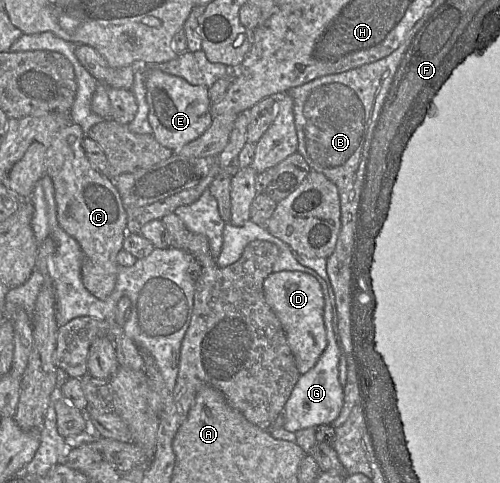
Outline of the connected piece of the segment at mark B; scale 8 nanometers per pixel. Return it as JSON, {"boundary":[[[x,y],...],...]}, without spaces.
{"boundary":[[[402,43],[396,50],[394,50],[392,53],[390,53],[388,56],[381,58],[377,61],[359,66],[354,69],[350,69],[348,71],[344,71],[341,73],[336,73],[336,74],[330,74],[330,75],[325,75],[322,77],[319,77],[317,79],[314,79],[308,83],[305,83],[303,85],[300,85],[298,87],[294,87],[290,89],[288,93],[294,101],[294,117],[295,117],[295,127],[297,131],[297,137],[298,137],[298,148],[297,152],[303,156],[311,170],[319,172],[323,175],[325,175],[330,181],[332,181],[338,188],[338,195],[340,198],[340,222],[341,222],[341,227],[340,227],[340,232],[337,237],[336,241],[336,246],[333,251],[333,253],[327,258],[327,263],[326,263],[326,271],[328,274],[328,277],[330,279],[330,283],[332,286],[333,290],[330,290],[329,296],[330,300],[332,303],[332,328],[333,328],[333,333],[335,337],[335,341],[338,347],[338,352],[339,356],[346,356],[347,357],[347,351],[350,348],[350,334],[349,334],[349,276],[350,276],[350,258],[351,258],[351,252],[352,252],[352,245],[353,245],[353,234],[354,234],[354,224],[356,221],[356,210],[357,210],[357,205],[358,205],[358,198],[359,198],[359,193],[360,193],[360,188],[362,184],[362,178],[363,178],[363,171],[364,171],[364,166],[365,166],[365,161],[367,157],[367,151],[369,147],[369,142],[371,138],[371,134],[375,125],[375,121],[377,119],[378,112],[381,108],[381,105],[386,98],[386,95],[389,91],[390,85],[393,81],[394,75],[397,71],[400,58],[403,54],[403,52],[406,50],[407,46],[409,44]]]}

